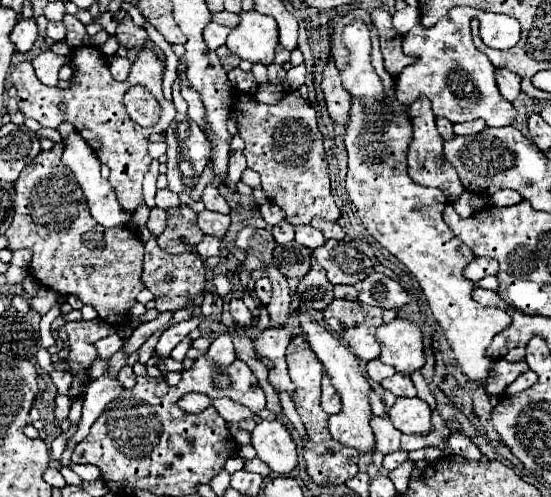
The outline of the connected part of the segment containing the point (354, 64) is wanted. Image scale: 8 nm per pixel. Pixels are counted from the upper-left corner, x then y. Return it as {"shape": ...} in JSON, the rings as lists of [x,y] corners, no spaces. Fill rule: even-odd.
{"shape":[[[362,22],[348,24],[342,32],[342,40],[350,50],[348,68],[340,72],[344,88],[354,98],[370,98],[380,94],[384,86],[370,64],[370,34],[366,24]]]}

